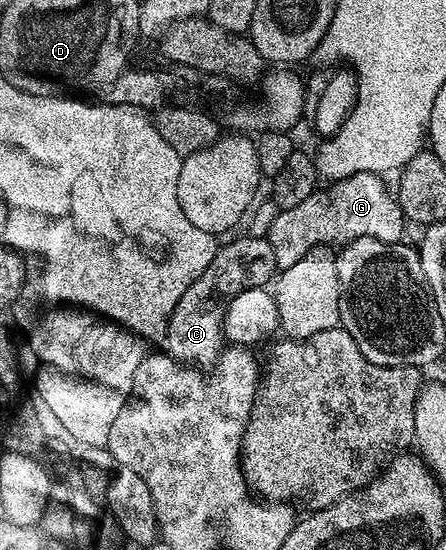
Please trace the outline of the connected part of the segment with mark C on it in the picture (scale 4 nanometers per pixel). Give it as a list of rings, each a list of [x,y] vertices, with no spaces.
[[[266,238],[224,242],[209,269],[185,291],[177,309],[171,314],[165,340],[166,350],[184,365],[209,365],[218,360],[225,347],[223,318],[231,299],[250,287],[270,284],[276,271],[275,254]]]

